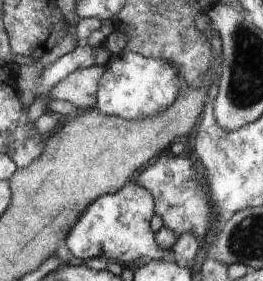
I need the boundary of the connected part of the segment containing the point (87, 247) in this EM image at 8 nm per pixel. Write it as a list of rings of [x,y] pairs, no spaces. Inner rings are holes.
[[[127,182],[122,190],[104,195],[91,202],[77,224],[70,230],[65,245],[73,254],[75,262],[87,259],[102,259],[128,265],[138,258],[162,259],[178,262],[180,258],[173,251],[158,244],[156,233],[151,229],[150,221],[156,216],[156,202],[149,190],[135,182]]]

